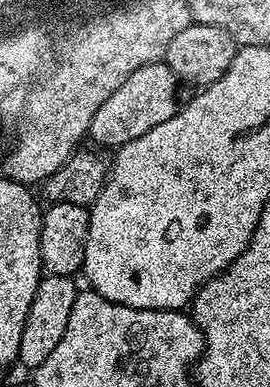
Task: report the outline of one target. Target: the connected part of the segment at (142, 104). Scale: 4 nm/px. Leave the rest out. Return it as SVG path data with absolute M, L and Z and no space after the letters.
M166 62L146 64L133 70L133 74L129 74L129 78L125 78L125 82L121 82L121 86L113 90L113 94L109 94L109 99L97 110L97 114L93 114L90 139L95 139L103 148L118 150L133 142L133 138L149 134L153 126L161 126L161 122L173 118L177 111L175 87L175 75L171 73L171 67Z

